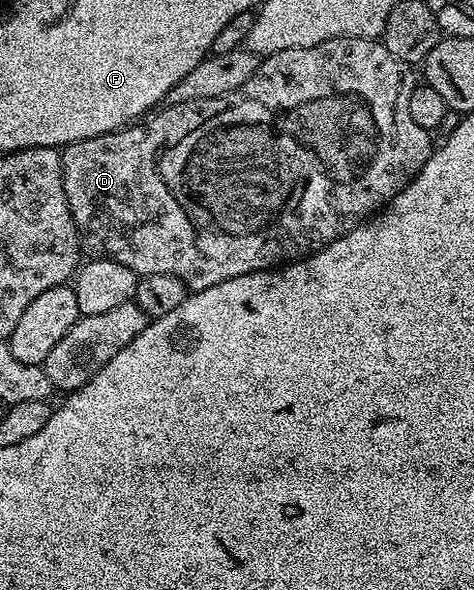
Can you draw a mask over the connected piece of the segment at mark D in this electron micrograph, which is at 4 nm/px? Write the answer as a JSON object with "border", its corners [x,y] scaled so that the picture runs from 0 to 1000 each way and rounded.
{"border":[[[743,61],[694,64],[669,78],[593,85],[574,95],[553,97],[534,132],[525,132],[508,153],[492,153],[492,159],[416,173],[352,176],[316,200],[278,208],[249,224],[224,224],[139,246],[129,258],[137,336],[146,342],[154,376],[167,385],[173,419],[181,425],[186,420],[203,436],[272,451],[291,469],[365,464],[365,471],[382,471],[382,478],[403,495],[422,495],[441,485],[483,478],[483,471],[508,471],[508,464],[578,458],[675,427],[711,403],[736,397],[768,373],[781,373],[884,293],[888,281],[897,281],[909,266],[911,225],[880,214],[880,207],[871,207],[863,195],[863,159],[880,141],[880,129],[867,122],[873,122],[869,110],[829,98],[806,66]]]}

